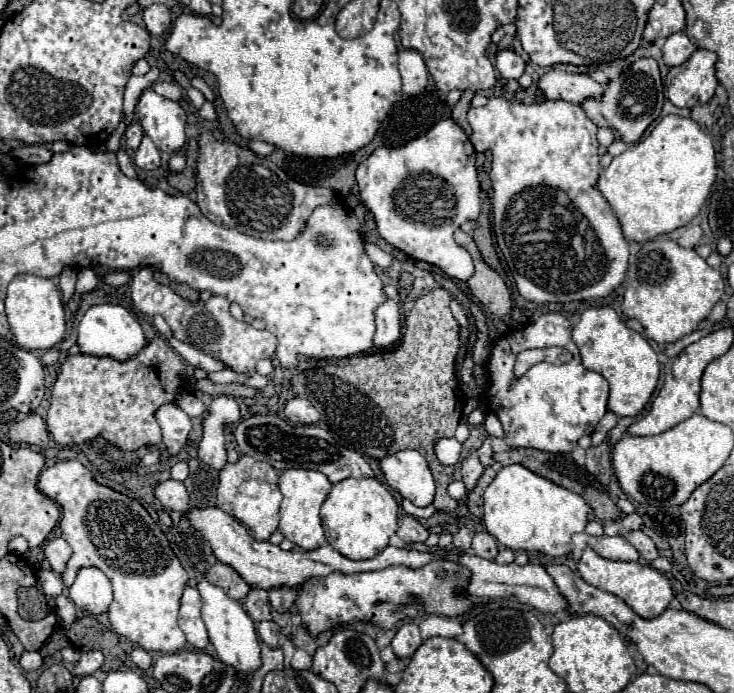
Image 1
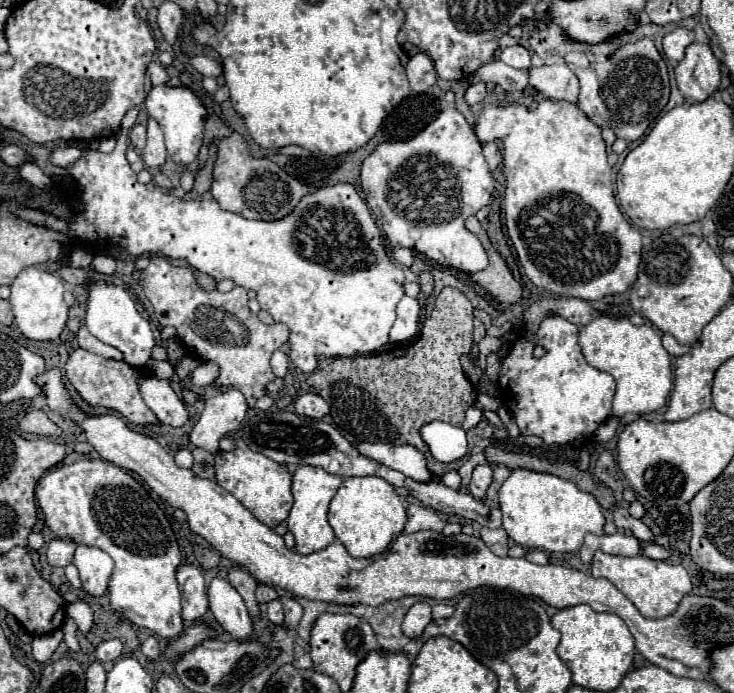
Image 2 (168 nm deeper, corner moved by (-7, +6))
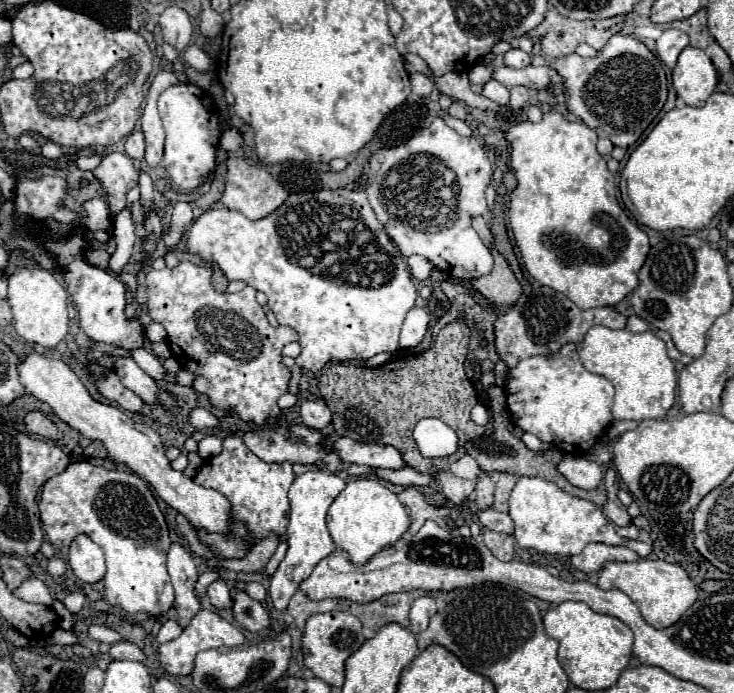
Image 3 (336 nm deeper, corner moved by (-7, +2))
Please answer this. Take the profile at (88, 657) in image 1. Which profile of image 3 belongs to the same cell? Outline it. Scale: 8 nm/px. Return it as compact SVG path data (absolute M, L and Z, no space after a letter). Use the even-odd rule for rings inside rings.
M126 640L114 644L114 646L110 648L110 656L112 656L114 660L138 660L138 662L146 660L146 654L142 652L142 648L138 648L138 646L132 644L132 642L126 642Z

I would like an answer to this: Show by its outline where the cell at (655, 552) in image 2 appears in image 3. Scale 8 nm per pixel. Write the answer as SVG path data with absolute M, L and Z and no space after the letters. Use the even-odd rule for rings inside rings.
M522 476L518 484L512 490L510 496L510 518L516 524L514 538L522 548L536 550L540 554L560 554L560 556L574 556L584 550L590 542L602 542L602 544L614 544L614 546L628 546L638 556L648 556L652 552L652 546L642 540L628 540L620 538L616 534L616 526L604 516L602 508L582 500L574 498L566 492L562 492L556 484L546 482L542 478L526 478Z

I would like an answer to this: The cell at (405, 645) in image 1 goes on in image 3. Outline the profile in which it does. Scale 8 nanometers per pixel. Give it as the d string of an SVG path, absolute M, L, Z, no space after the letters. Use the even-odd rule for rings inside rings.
M420 596L414 600L410 610L410 632L420 634L426 630L428 620L436 614L436 602L432 596Z

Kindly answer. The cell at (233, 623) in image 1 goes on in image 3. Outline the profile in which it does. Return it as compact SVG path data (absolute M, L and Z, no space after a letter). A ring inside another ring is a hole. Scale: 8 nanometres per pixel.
M214 580L210 586L208 586L208 598L210 602L216 606L216 608L228 608L232 604L232 598L230 598L230 590L226 586L224 580Z

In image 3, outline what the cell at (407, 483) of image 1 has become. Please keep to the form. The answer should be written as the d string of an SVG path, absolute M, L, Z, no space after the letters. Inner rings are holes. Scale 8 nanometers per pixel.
M344 436L344 438L338 438L332 448L342 462L366 464L372 468L394 468L394 470L406 466L400 452L392 446L356 442L356 440Z

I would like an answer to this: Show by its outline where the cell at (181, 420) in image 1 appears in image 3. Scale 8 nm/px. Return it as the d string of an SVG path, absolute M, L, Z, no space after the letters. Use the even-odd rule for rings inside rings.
M120 356L114 360L114 372L118 374L120 382L138 394L146 404L158 402L156 398L156 382L130 358L130 356Z

